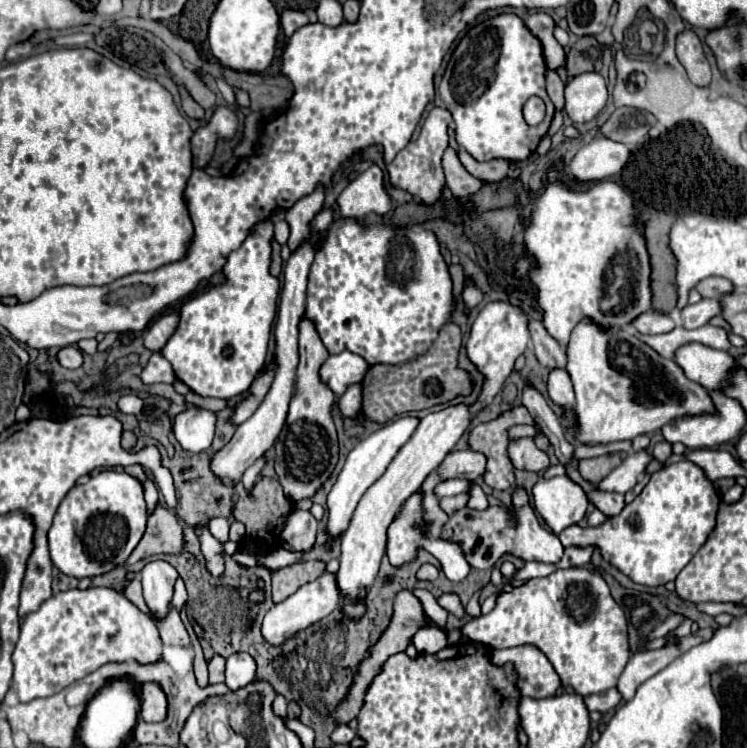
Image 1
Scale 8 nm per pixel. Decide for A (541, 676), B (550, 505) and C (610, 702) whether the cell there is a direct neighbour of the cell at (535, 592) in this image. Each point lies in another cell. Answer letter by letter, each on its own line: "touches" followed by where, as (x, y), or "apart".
A: touches (540, 651)
B: apart
C: touches (599, 692)

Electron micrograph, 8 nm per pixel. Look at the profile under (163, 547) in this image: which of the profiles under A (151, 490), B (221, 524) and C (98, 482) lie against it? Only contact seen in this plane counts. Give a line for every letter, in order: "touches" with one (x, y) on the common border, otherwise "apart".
A: touches (153, 510)
B: apart
C: touches (137, 543)

